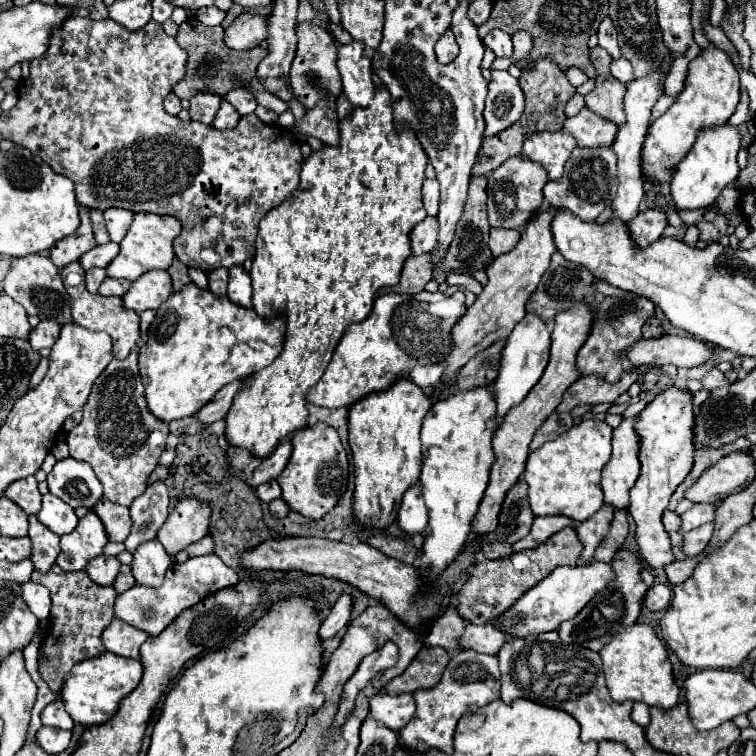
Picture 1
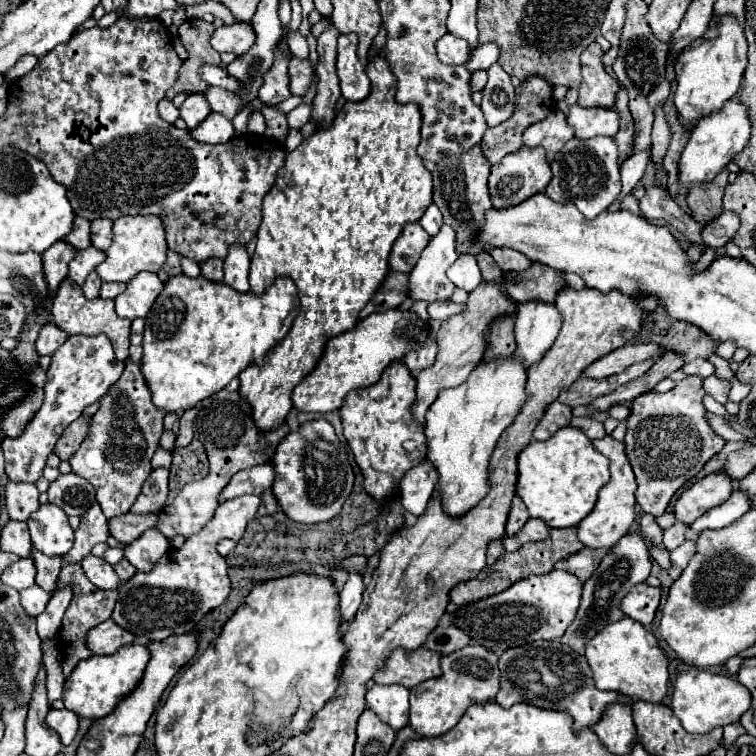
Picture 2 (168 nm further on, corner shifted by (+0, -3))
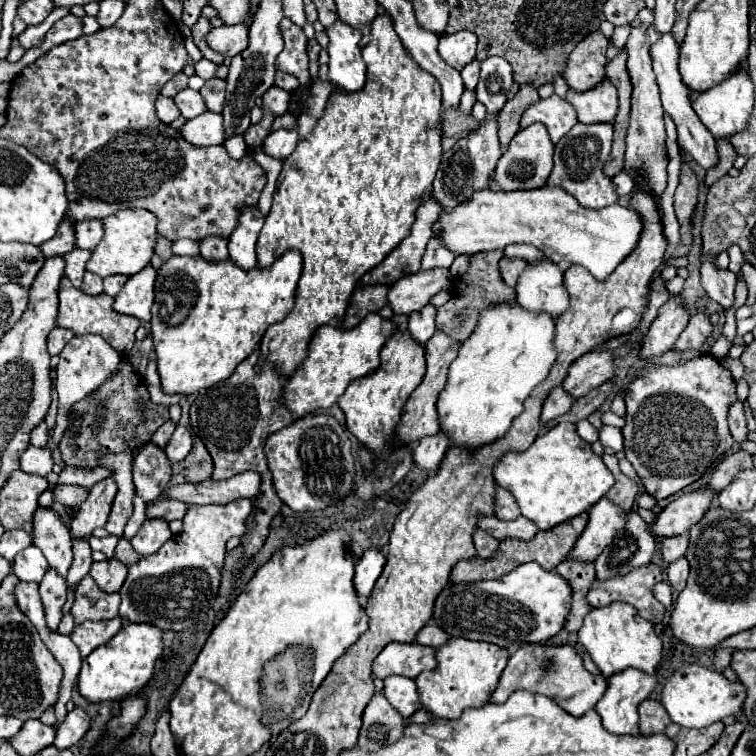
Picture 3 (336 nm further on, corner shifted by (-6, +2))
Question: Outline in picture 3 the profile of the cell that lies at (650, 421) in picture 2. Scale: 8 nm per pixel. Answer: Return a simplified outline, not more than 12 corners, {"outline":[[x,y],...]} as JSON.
{"outline":[[714,357],[630,379],[624,453],[666,499],[734,439]]}

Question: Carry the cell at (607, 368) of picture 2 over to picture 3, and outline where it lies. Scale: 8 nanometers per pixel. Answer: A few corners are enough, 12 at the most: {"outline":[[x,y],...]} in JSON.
{"outline":[[612,349],[590,351],[570,365],[562,387],[574,399],[612,379]]}

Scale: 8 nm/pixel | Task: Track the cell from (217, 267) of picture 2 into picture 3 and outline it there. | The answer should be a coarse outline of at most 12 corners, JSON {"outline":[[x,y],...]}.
{"outline":[[212,237],[200,243],[206,261],[228,261],[228,241]]}

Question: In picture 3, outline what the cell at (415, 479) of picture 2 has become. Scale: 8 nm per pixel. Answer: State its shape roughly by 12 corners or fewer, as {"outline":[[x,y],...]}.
{"outline":[[444,433],[418,441],[416,467],[438,471],[450,439]]}

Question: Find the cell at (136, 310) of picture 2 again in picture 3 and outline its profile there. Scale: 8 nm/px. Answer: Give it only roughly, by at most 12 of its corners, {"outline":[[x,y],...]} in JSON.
{"outline":[[146,265],[126,281],[114,309],[150,321],[156,271]]}

